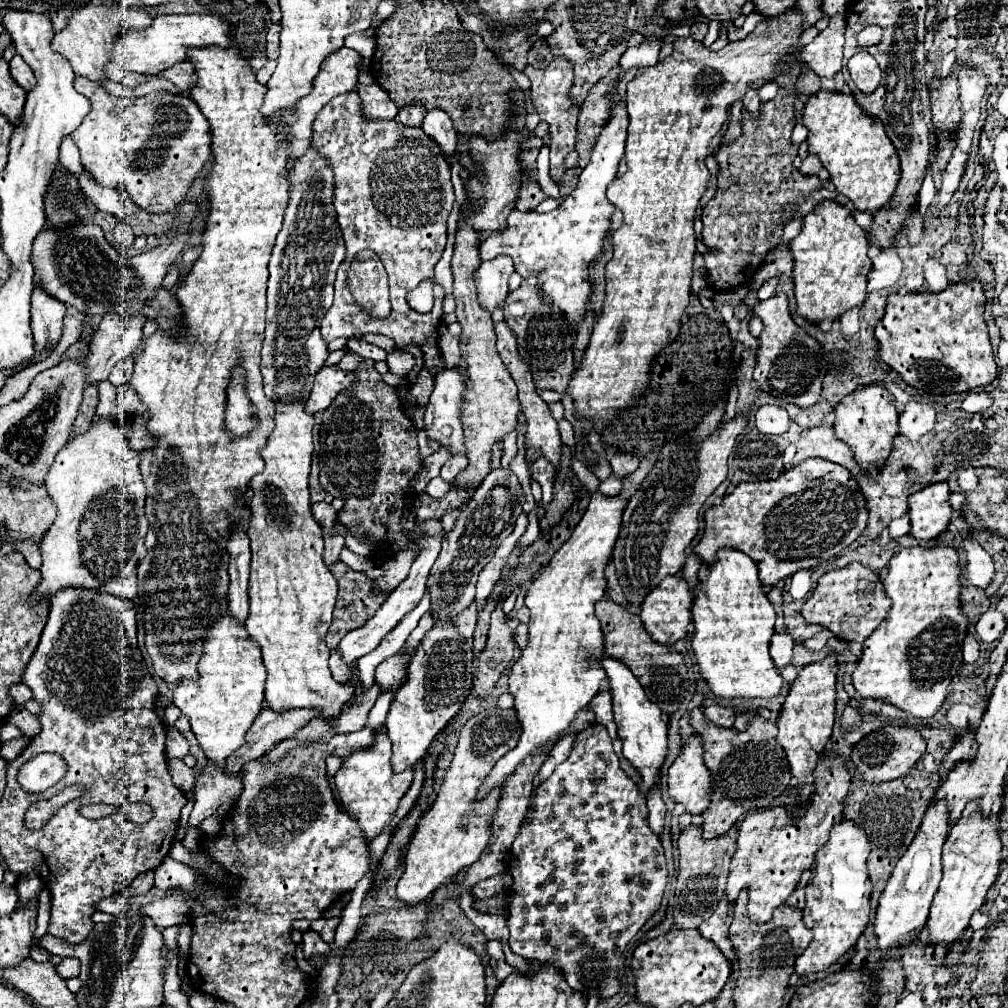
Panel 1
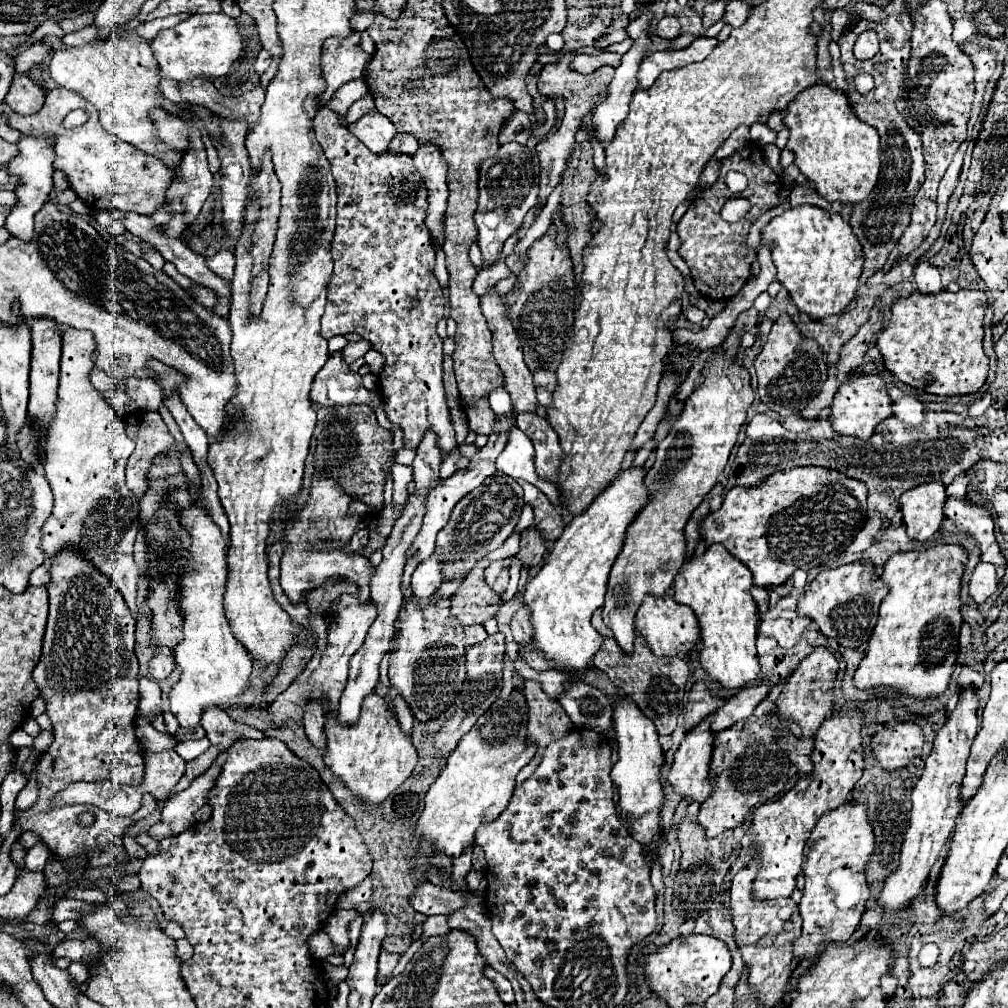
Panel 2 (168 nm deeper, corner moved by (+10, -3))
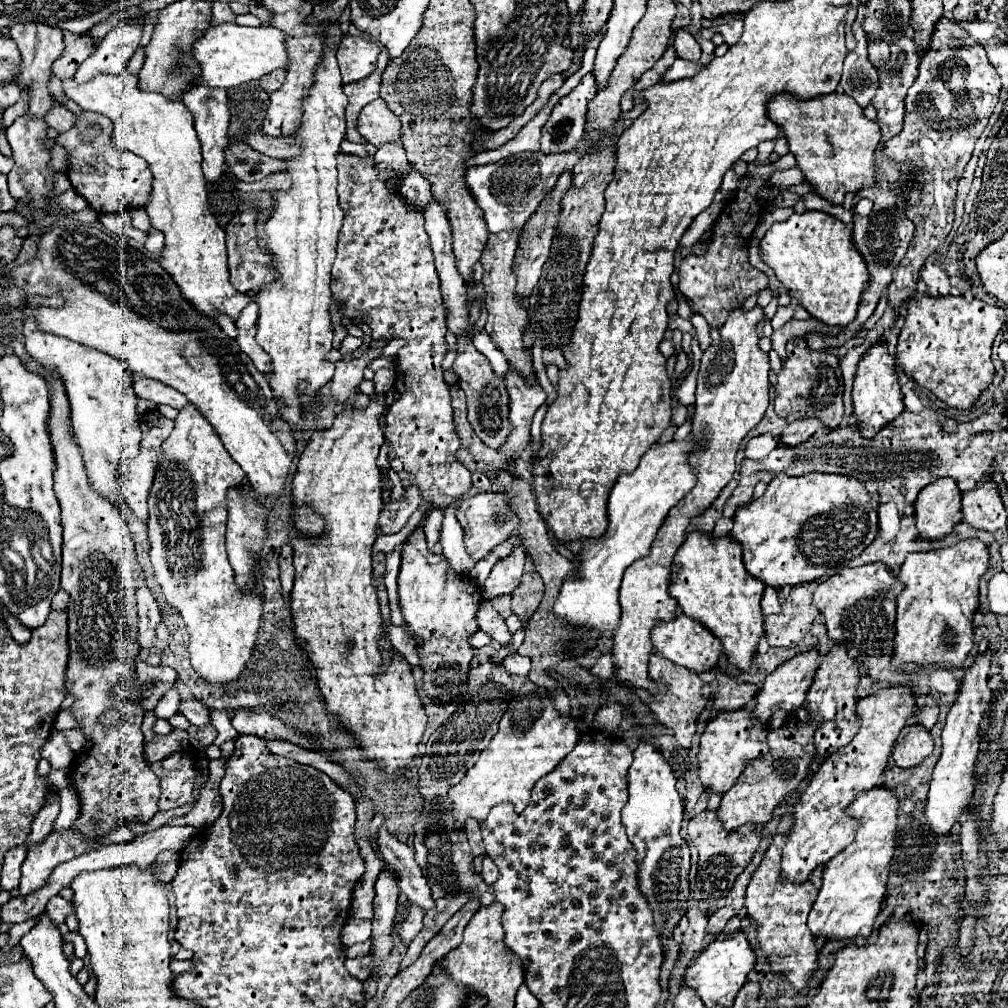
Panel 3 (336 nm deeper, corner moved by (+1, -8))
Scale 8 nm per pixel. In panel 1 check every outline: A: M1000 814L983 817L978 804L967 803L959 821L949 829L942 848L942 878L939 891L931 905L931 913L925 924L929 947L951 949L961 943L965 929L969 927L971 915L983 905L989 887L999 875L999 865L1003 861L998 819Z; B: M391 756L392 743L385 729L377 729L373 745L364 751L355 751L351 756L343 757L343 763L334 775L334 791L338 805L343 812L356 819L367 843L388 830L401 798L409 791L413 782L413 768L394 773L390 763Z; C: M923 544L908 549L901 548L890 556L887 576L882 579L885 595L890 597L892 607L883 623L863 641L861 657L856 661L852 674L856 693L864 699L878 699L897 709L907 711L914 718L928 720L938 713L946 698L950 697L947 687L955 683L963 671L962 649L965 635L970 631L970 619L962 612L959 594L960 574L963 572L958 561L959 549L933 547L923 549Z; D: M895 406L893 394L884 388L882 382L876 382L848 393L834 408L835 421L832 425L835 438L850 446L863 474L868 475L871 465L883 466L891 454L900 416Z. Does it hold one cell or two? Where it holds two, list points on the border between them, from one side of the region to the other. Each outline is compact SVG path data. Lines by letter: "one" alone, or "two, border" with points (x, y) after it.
A: one
B: one
C: one
D: one

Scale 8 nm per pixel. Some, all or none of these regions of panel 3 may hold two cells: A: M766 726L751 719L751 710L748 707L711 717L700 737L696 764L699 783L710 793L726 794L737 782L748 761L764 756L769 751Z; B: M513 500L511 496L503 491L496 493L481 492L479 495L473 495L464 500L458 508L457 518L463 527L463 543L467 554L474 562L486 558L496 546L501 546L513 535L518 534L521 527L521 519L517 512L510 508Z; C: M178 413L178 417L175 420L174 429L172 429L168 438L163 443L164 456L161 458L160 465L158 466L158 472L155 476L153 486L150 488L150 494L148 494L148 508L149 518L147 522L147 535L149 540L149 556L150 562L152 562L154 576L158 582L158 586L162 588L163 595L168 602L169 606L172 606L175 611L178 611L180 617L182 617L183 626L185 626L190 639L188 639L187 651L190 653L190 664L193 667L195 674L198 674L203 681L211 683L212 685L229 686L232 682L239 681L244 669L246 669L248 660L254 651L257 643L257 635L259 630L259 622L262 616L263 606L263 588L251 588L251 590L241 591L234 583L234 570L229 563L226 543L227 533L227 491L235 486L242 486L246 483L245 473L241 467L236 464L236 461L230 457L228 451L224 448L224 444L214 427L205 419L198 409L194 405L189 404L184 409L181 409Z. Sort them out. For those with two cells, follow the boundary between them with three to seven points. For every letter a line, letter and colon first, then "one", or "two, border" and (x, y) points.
A: one
B: one
C: one

